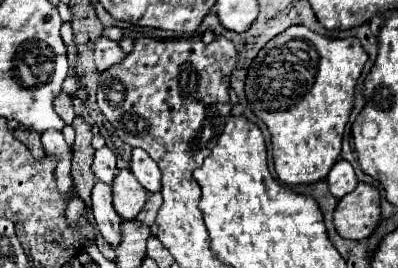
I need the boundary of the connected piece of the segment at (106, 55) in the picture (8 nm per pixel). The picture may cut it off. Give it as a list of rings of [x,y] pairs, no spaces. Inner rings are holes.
[[[100,38],[100,40],[96,40],[94,56],[96,56],[96,68],[98,68],[98,72],[106,72],[108,68],[120,64],[120,60],[124,60],[126,54],[118,46],[118,42],[112,42],[108,38]]]

